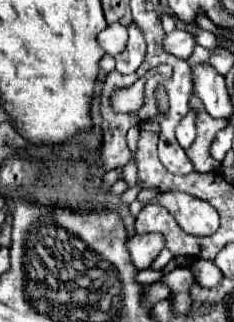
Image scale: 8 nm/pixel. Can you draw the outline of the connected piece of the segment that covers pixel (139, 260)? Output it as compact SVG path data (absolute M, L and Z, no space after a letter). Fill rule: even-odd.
M150 232L150 234L140 234L140 236L132 236L128 242L128 250L132 256L132 262L138 270L142 268L150 268L150 264L156 260L156 256L160 254L160 250L166 246L166 238L158 232Z

